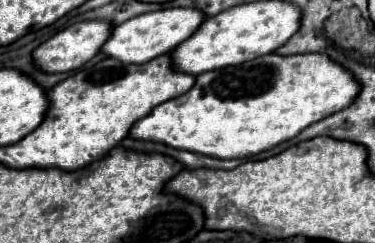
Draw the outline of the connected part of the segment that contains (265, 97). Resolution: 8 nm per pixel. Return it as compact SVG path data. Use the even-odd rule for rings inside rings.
M267 54L239 66L221 68L213 72L199 74L195 84L183 96L163 102L161 106L153 108L145 118L137 120L129 130L129 138L145 140L145 142L161 142L165 146L187 150L211 158L233 160L233 158L249 158L263 150L269 150L285 140L295 138L301 130L309 124L343 110L353 102L359 94L357 80L339 64L335 64L325 54L295 54L295 56L279 56Z

